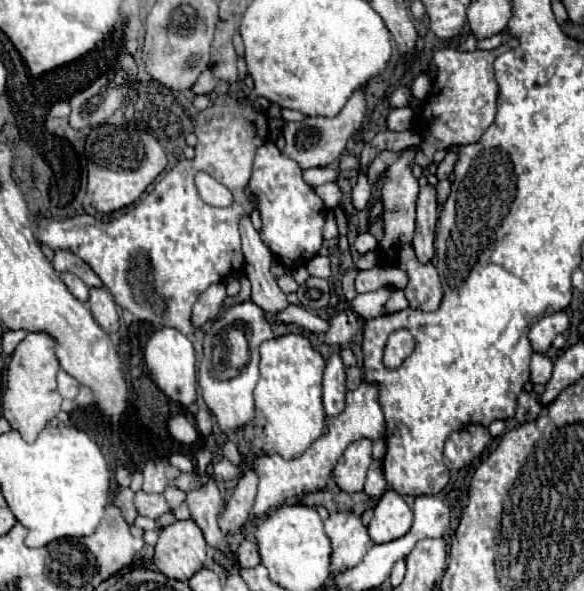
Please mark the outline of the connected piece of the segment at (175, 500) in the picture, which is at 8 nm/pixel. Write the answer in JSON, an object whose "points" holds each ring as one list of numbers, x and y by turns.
{"points":[[170,486,164,490,164,496,168,498,168,502,170,502,170,506,172,506,172,508,180,506,180,504,184,502,184,498,186,498,186,494,184,494,184,492,180,492,178,488,170,488]]}

